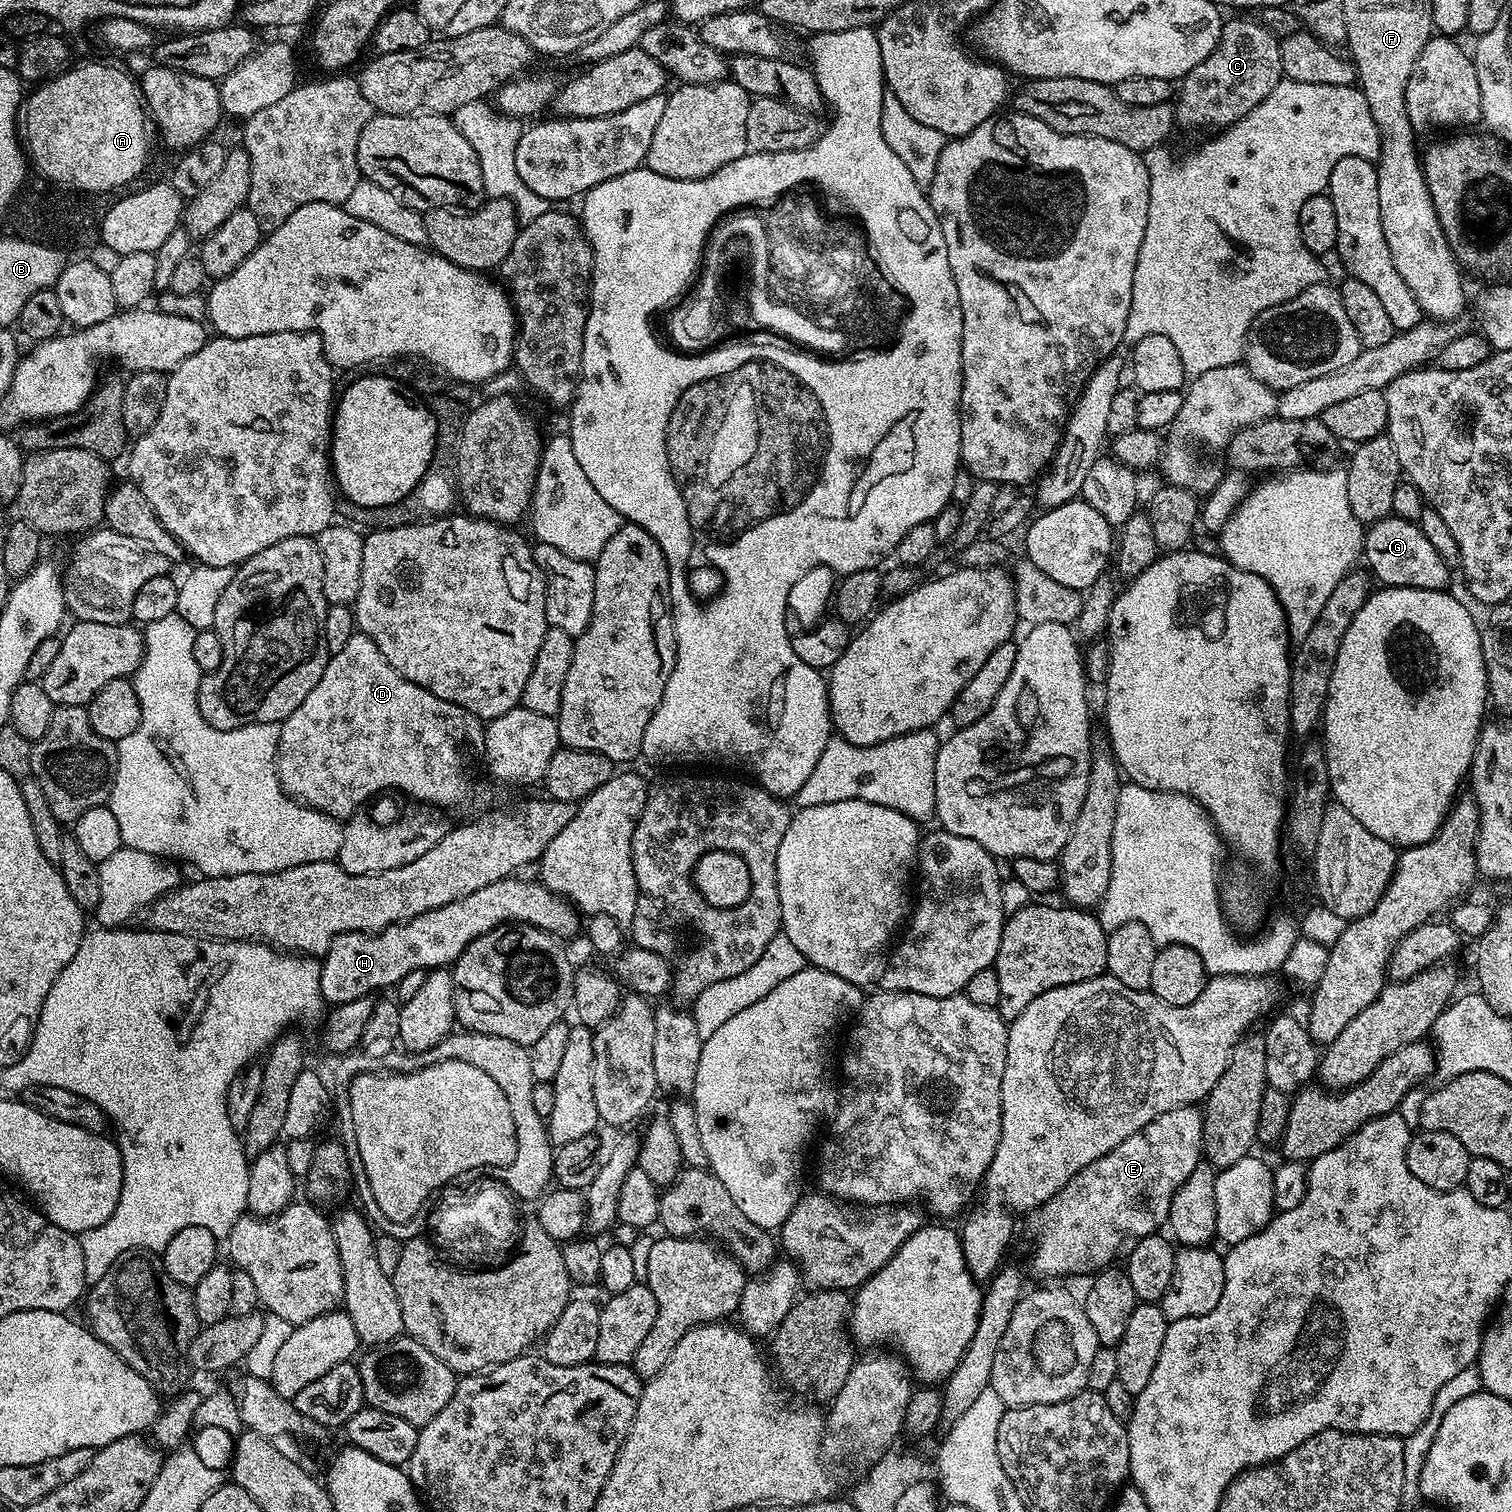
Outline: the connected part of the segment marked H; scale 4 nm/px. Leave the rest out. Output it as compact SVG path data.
M520 878L490 882L466 898L458 898L446 906L438 906L426 914L392 924L380 932L347 932L330 942L320 965L320 993L325 1005L354 1002L354 998L372 996L379 988L391 989L410 970L428 972L451 966L482 934L501 926L529 924L561 938L569 938L582 928L582 916L565 897L551 892L539 882L527 884Z

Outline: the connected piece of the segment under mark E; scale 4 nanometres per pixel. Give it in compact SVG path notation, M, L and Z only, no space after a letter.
M1187 1104L1174 1110L1166 1110L1166 1114L1158 1114L1158 1118L1154 1118L1154 1122L1147 1124L1141 1132L1130 1134L1130 1138L1126 1138L1126 1142L1122 1142L1122 1146L1114 1146L1114 1150L1110 1150L1110 1154L1102 1154L1102 1158L1090 1162L1090 1166L1078 1170L1078 1174L1074 1174L1074 1178L1070 1178L1070 1182L1066 1182L1066 1186L1062 1186L1062 1190L1058 1190L1040 1208L1035 1209L1034 1217L1036 1216L1036 1221L1032 1224L1033 1270L1040 1276L1072 1276L1075 1272L1088 1272L1087 1274L1092 1274L1097 1270L1103 1270L1115 1265L1117 1263L1116 1259L1119 1256L1120 1259L1128 1257L1134 1250L1134 1246L1138 1246L1138 1242L1142 1242L1142 1238L1155 1236L1165 1227L1168 1215L1170 1214L1170 1202L1174 1198L1178 1186L1182 1186L1182 1182L1186 1182L1186 1178L1190 1178L1190 1170L1194 1170L1194 1166L1202 1163L1203 1151L1204 1118L1199 1107Z

